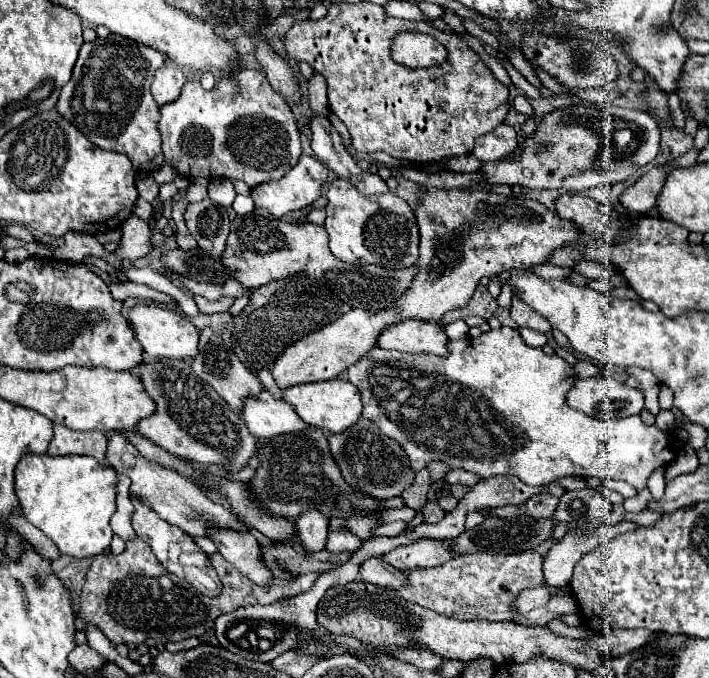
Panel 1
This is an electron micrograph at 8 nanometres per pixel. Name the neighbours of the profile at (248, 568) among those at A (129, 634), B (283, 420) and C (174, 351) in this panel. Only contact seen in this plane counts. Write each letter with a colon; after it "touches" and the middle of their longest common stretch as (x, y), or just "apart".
A: touches (243, 573)
B: apart
C: apart

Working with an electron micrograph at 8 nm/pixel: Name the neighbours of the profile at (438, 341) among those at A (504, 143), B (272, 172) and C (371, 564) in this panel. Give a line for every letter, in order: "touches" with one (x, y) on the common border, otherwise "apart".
A: apart
B: apart
C: apart

